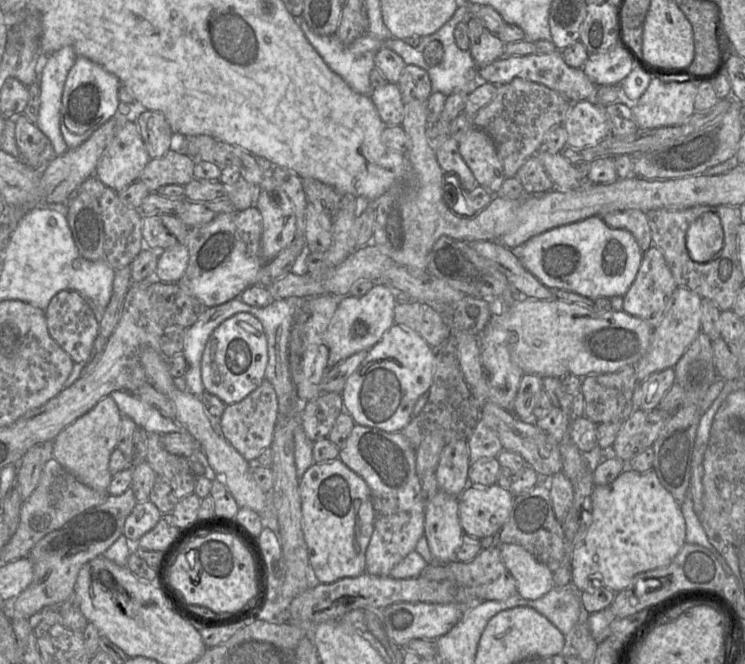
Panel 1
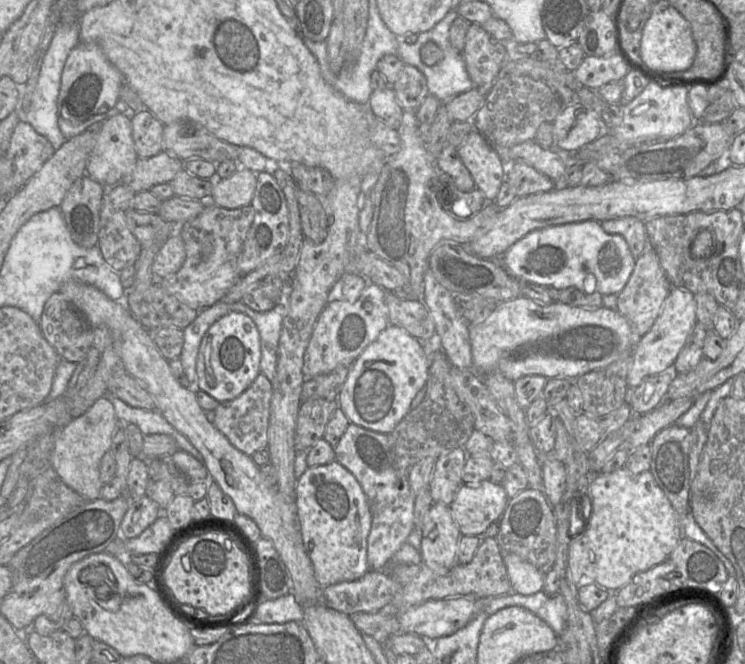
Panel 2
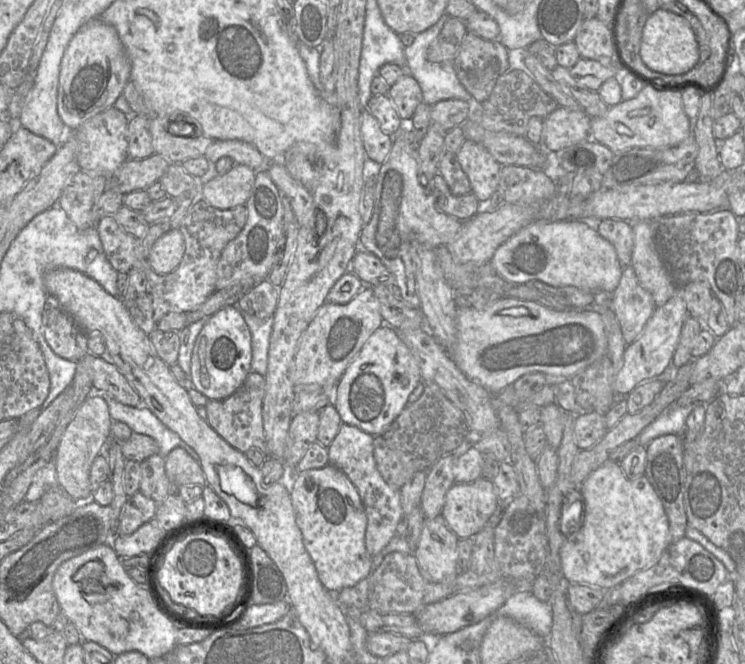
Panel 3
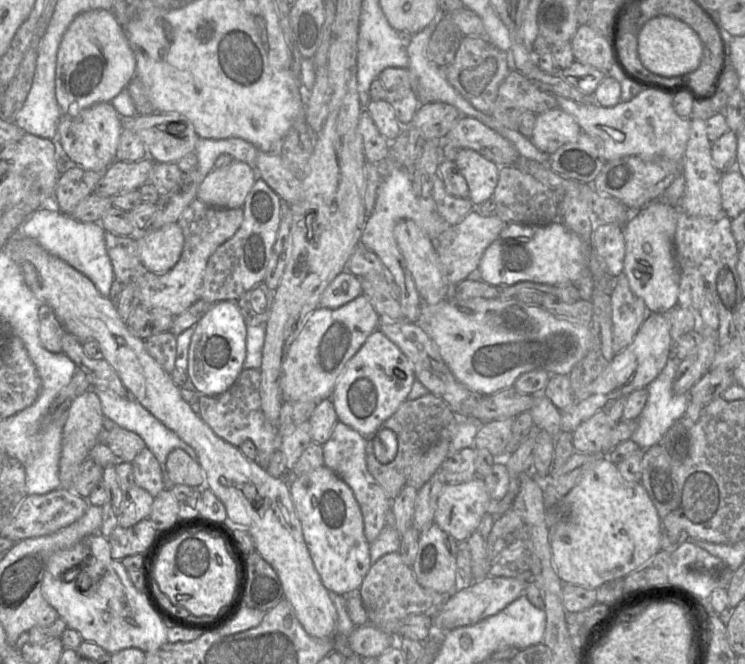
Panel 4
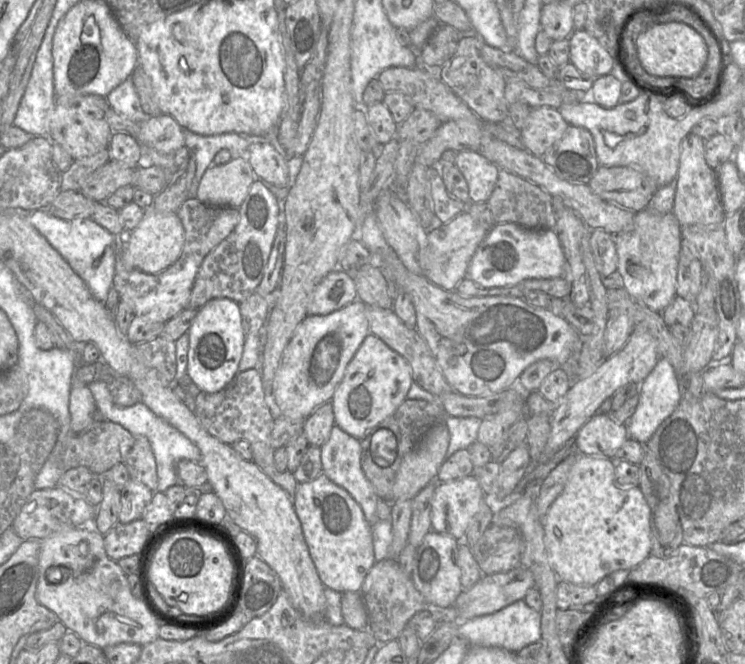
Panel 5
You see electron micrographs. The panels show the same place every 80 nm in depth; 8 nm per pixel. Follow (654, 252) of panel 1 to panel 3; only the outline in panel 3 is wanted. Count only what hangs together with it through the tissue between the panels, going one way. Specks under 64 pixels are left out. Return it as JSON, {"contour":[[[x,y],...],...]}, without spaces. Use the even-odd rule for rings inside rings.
{"contour":[[[631,265],[623,268],[611,308],[626,345],[636,340],[656,309],[652,295],[640,285]]]}

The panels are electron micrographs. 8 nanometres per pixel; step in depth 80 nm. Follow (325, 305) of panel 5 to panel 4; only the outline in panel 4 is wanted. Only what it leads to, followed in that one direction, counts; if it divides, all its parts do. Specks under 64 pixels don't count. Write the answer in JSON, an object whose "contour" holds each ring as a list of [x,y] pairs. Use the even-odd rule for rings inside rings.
{"contour":[[[343,271],[327,286],[321,295],[319,307],[337,309],[362,294],[361,280],[349,271]]]}

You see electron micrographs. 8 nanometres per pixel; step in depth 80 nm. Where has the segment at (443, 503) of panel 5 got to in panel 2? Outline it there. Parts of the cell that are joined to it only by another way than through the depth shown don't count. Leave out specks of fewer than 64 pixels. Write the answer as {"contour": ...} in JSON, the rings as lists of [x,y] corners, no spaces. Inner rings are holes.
{"contour":[[[489,479],[469,487],[462,484],[449,505],[452,518],[463,536],[481,536],[493,522],[498,521],[508,504],[509,498],[503,487]]]}

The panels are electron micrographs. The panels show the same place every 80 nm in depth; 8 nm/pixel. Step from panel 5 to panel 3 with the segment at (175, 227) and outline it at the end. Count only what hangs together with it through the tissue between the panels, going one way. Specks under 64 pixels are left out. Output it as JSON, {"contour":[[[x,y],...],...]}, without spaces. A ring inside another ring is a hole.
{"contour":[[[170,229],[158,238],[148,252],[147,260],[157,274],[169,274],[180,264],[185,252],[184,237],[180,230]]]}

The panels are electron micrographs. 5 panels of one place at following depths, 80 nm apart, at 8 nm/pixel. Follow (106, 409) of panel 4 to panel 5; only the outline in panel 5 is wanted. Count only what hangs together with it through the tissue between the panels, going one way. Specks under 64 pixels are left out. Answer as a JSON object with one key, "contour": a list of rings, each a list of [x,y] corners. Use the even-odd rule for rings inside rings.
{"contour":[[[95,380],[88,385],[88,388],[94,397],[97,407],[97,416],[99,418],[119,424],[134,437],[144,436],[149,440],[156,461],[158,492],[164,493],[168,488],[180,483],[175,471],[177,462],[180,460],[190,460],[193,462],[201,461],[201,452],[199,448],[181,432],[154,414],[142,402],[129,407],[117,406],[113,402],[111,393],[108,389],[108,382],[106,381]]]}

